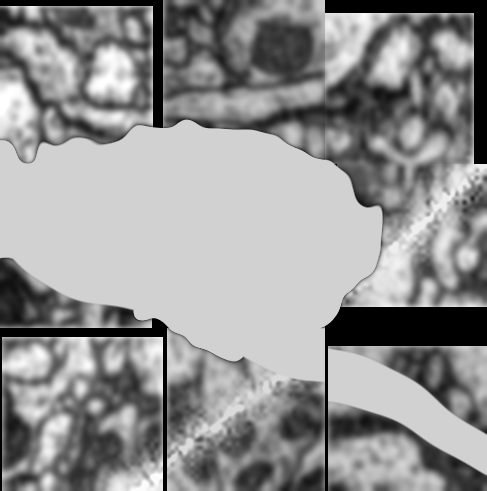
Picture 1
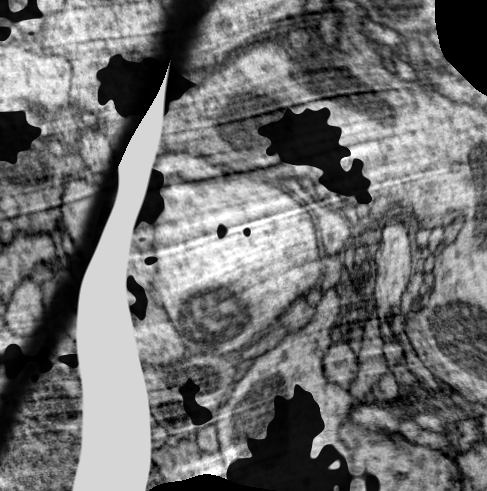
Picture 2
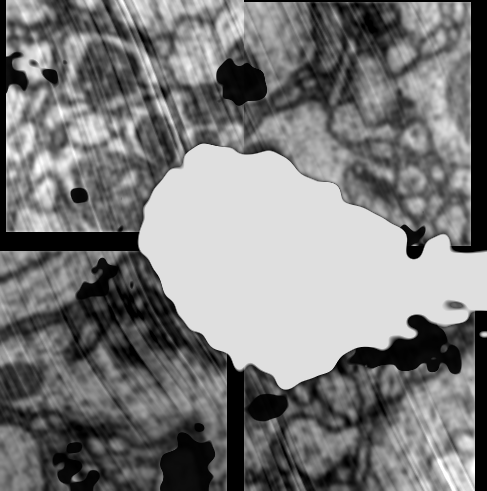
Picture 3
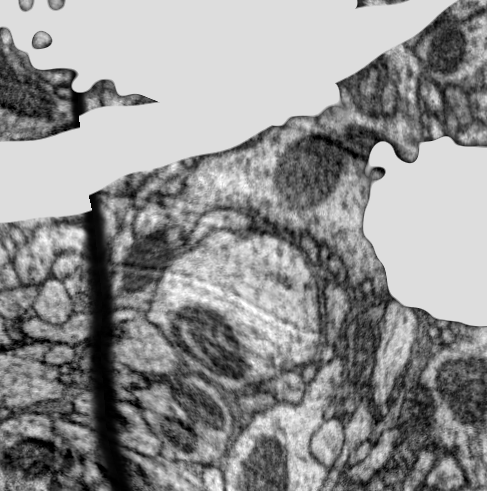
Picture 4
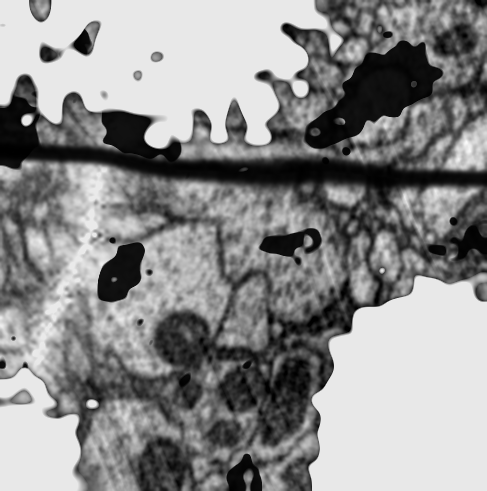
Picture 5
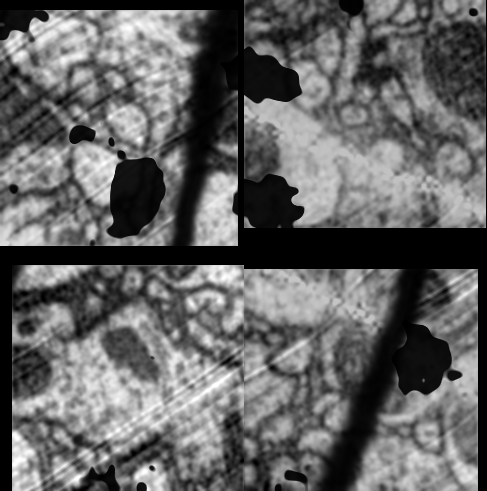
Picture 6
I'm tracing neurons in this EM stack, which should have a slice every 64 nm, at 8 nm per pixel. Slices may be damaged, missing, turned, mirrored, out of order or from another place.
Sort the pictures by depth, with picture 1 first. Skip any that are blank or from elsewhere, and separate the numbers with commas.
1, 5, 3, 6, 2, 4

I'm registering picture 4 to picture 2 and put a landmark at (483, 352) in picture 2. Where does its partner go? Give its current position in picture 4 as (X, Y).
(473, 401)

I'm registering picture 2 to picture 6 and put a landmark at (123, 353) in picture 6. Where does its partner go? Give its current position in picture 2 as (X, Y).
(350, 96)

